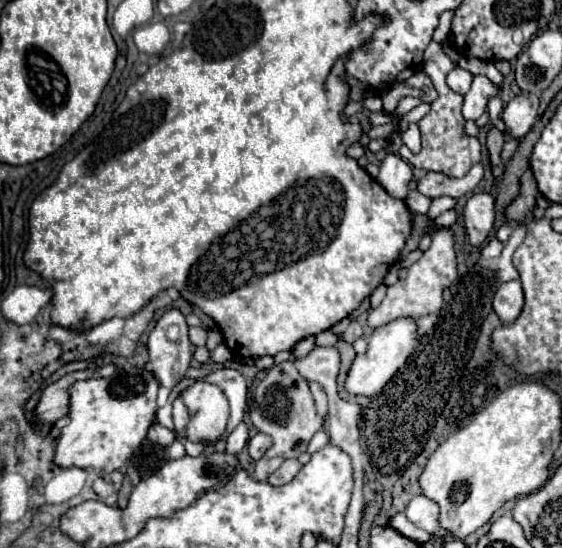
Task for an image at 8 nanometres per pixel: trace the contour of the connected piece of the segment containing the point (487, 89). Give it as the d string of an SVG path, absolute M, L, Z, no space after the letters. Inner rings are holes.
M475 75L471 81L471 89L463 95L463 117L479 119L485 113L489 97L497 93L497 87L483 75Z

